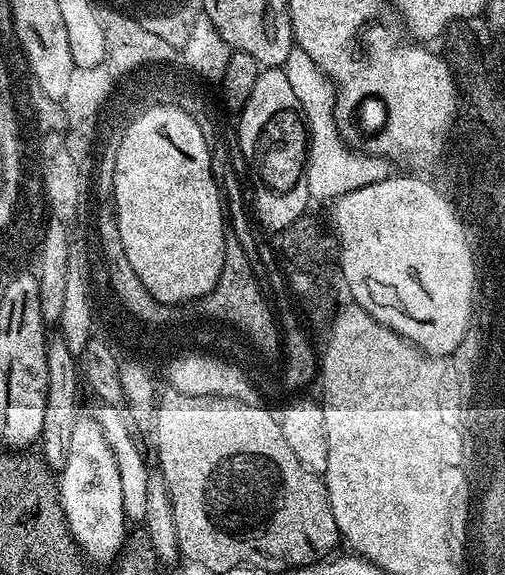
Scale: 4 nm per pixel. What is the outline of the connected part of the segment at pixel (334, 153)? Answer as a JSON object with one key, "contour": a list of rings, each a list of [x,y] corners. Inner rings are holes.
{"contour":[[[295,49],[288,56],[284,67],[288,80],[292,83],[292,89],[296,91],[296,100],[300,100],[300,108],[306,117],[308,127],[308,153],[306,156],[306,178],[311,184],[316,184],[329,196],[337,196],[339,194],[347,194],[356,188],[362,186],[362,178],[375,178],[377,182],[391,177],[392,163],[389,158],[380,158],[377,154],[369,152],[361,152],[357,154],[354,150],[346,147],[346,142],[342,139],[343,131],[336,124],[334,119],[334,95],[336,93],[333,82],[323,72],[317,64],[312,60],[312,56],[308,56],[308,52]]]}

